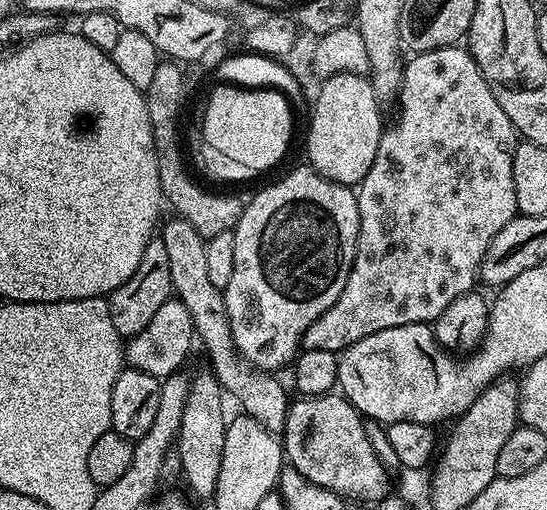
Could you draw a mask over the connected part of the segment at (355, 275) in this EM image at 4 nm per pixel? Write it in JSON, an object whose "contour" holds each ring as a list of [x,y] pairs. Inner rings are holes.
{"contour":[[[462,45],[437,47],[431,51],[419,51],[405,60],[402,68],[402,83],[396,92],[398,103],[398,120],[387,126],[382,133],[382,140],[376,149],[376,161],[372,161],[372,169],[357,184],[358,212],[360,213],[360,229],[358,244],[354,254],[354,264],[348,273],[348,281],[340,293],[340,297],[327,309],[302,335],[301,346],[305,349],[328,349],[341,353],[356,341],[368,337],[372,333],[380,333],[380,329],[392,329],[396,325],[412,325],[413,323],[433,324],[435,319],[456,301],[456,297],[471,294],[475,290],[474,282],[480,279],[482,262],[488,253],[488,245],[519,214],[516,205],[516,181],[512,177],[512,161],[520,142],[518,130],[508,121],[508,113],[500,109],[500,101],[496,101],[496,93],[490,88],[490,82],[484,77],[480,65],[473,55]]]}

